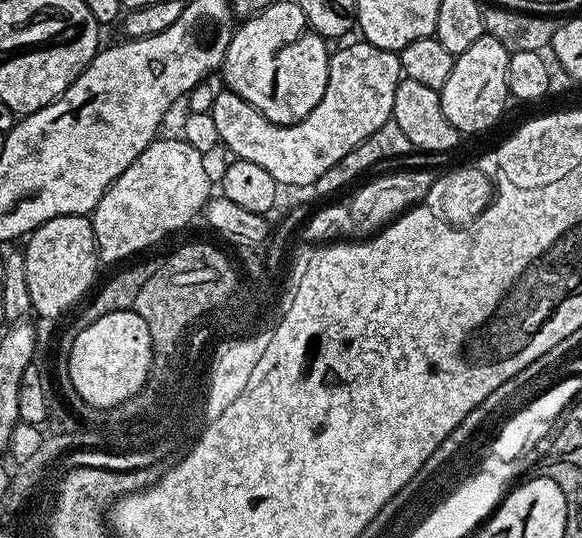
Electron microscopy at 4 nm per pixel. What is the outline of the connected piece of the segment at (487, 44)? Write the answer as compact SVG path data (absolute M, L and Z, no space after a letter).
M485 33L466 52L455 55L456 63L450 72L450 77L446 79L446 84L440 91L442 100L442 112L446 112L446 120L454 124L454 128L459 130L461 135L480 134L483 130L488 130L504 114L504 105L510 102L508 92L508 55L509 52L494 38Z

